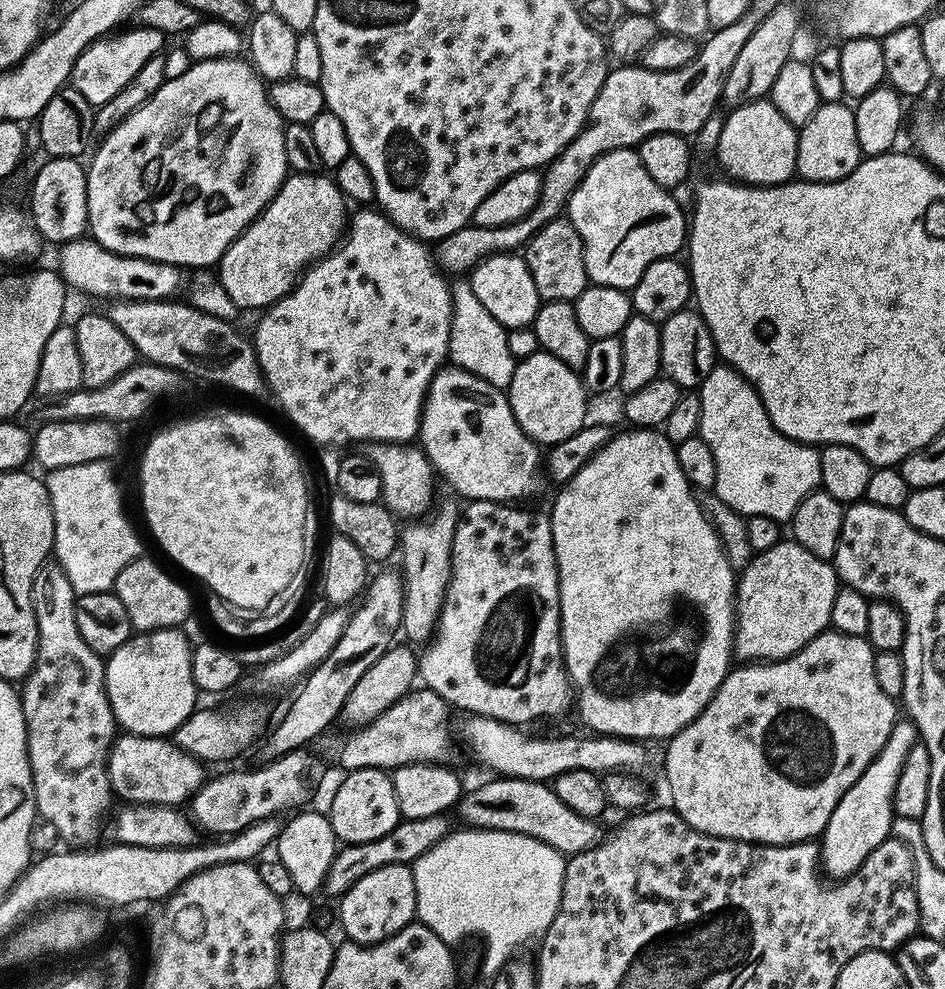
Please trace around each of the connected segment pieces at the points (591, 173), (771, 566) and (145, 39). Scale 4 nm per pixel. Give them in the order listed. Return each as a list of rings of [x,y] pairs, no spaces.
[[[636,148],[607,152],[592,163],[566,205],[567,219],[572,221],[584,243],[584,261],[591,283],[631,290],[638,278],[646,274],[646,266],[650,266],[650,262],[658,262],[667,256],[675,257],[679,253],[676,251],[685,247],[690,224],[686,212],[680,209],[679,202],[672,196],[675,195],[669,189],[658,186],[658,182],[650,178]]]
[[[791,538],[781,539],[765,552],[753,555],[736,581],[736,639],[734,652],[744,662],[786,660],[806,647],[831,625],[831,611],[838,591],[836,569]]]
[[[136,26],[133,32],[122,31],[95,39],[88,48],[82,50],[81,56],[74,62],[70,86],[78,90],[78,94],[82,94],[82,98],[86,98],[86,102],[93,106],[110,102],[114,94],[122,94],[122,90],[130,86],[130,78],[134,78],[134,74],[142,70],[145,62],[165,47],[165,33],[153,28]]]

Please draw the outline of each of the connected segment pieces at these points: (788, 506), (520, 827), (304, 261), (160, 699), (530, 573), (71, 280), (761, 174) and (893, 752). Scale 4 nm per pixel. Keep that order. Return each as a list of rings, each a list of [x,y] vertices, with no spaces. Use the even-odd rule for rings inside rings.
[[[720,362],[706,374],[698,389],[701,398],[701,420],[698,435],[710,446],[718,466],[714,492],[741,516],[765,516],[781,522],[791,521],[803,500],[820,488],[820,454],[811,444],[800,444],[782,435],[770,422],[762,398],[740,372]]]
[[[488,778],[481,788],[461,795],[458,813],[469,829],[488,828],[492,832],[517,832],[549,844],[565,854],[585,852],[600,843],[602,831],[599,823],[590,817],[580,816],[566,806],[547,783],[538,780]]]
[[[302,172],[289,175],[270,203],[263,208],[249,228],[228,247],[226,254],[220,259],[218,265],[220,285],[226,290],[226,294],[230,294],[237,309],[271,308],[296,287],[297,280],[303,276],[308,265],[328,255],[340,243],[346,231],[346,212],[344,216],[346,201],[335,179],[331,175],[324,175],[328,174]]]
[[[180,628],[133,635],[107,657],[104,689],[117,725],[133,736],[171,737],[198,707],[198,689],[192,677],[193,645]]]
[[[474,500],[467,507],[456,523],[452,543],[452,577],[440,611],[440,621],[436,623],[434,639],[419,653],[418,676],[423,687],[439,694],[453,709],[461,708],[464,714],[474,716],[489,716],[504,724],[528,726],[524,724],[540,720],[543,716],[556,716],[567,708],[571,709],[574,704],[574,689],[572,681],[568,679],[568,669],[564,667],[564,643],[560,637],[560,579],[552,541],[552,522],[547,515],[539,516],[536,512],[527,512],[524,506],[513,506],[508,502],[499,504],[489,500]]]
[[[91,238],[71,240],[59,249],[58,272],[69,289],[77,288],[90,296],[113,300],[170,300],[183,282],[185,273],[175,264],[147,260],[141,256],[123,256],[103,248]]]
[[[771,99],[752,100],[733,107],[728,113],[716,140],[716,156],[731,179],[741,184],[767,186],[787,184],[796,176],[798,129],[782,118]]]
[[[907,718],[897,719],[890,738],[882,750],[871,757],[868,765],[863,765],[858,782],[847,785],[840,793],[840,801],[832,811],[830,822],[824,828],[824,868],[832,878],[847,878],[857,872],[862,862],[884,840],[893,835],[892,820],[894,809],[892,799],[906,762],[906,754],[918,743],[915,724]]]

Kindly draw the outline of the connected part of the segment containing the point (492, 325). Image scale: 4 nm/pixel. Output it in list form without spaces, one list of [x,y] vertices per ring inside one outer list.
[[[453,283],[451,290],[452,329],[450,330],[448,360],[455,367],[490,382],[498,389],[507,389],[518,363],[514,354],[510,354],[510,345],[506,343],[508,329],[502,326],[502,322],[498,322],[498,318],[490,314],[490,310],[486,310],[486,306],[482,306],[482,302],[478,302],[471,283]]]

